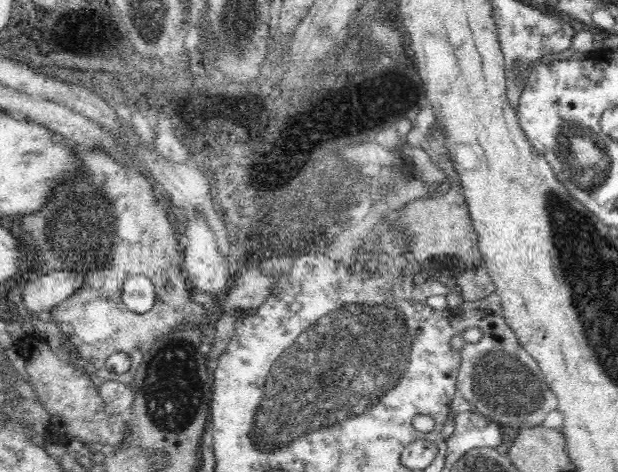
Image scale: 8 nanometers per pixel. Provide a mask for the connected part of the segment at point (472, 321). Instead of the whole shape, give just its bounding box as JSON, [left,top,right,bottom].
[449,298,557,427]

